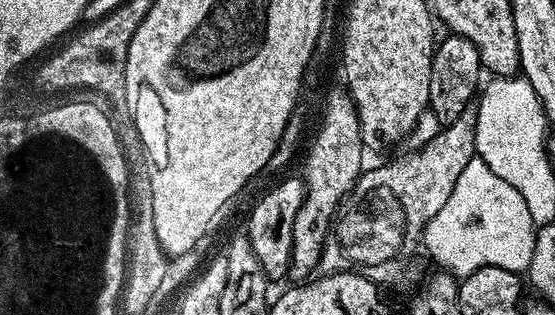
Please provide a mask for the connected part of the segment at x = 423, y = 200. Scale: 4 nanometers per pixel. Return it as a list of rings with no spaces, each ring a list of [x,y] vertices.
[[[471,104],[460,114],[460,118],[450,125],[445,125],[443,130],[425,145],[388,164],[372,169],[369,167],[359,176],[357,182],[362,184],[362,188],[374,188],[374,184],[378,184],[378,188],[394,188],[394,192],[398,192],[398,200],[402,200],[402,204],[406,204],[406,212],[410,212],[411,242],[416,244],[421,241],[423,230],[446,206],[458,176],[469,160],[476,156],[475,138],[479,119],[479,109]]]

